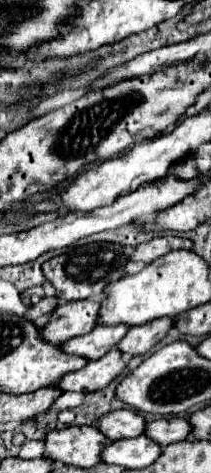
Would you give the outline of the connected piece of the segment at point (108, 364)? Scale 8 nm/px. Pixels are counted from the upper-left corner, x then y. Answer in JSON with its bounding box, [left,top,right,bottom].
[59,349,127,391]

